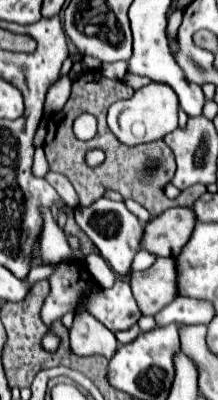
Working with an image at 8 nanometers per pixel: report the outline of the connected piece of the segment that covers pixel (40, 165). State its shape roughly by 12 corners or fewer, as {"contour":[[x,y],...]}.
{"contour":[[38,147],[34,153],[32,173],[44,177],[48,173],[48,161]]}

